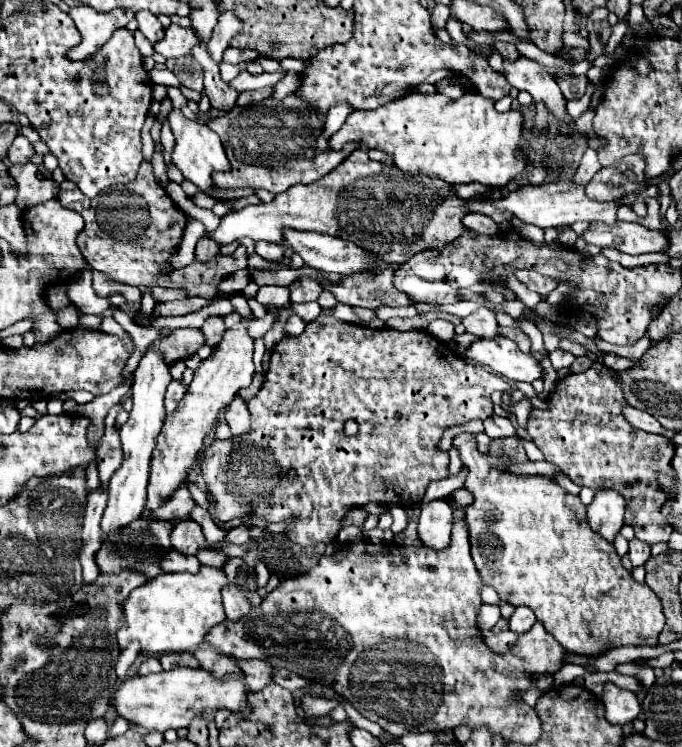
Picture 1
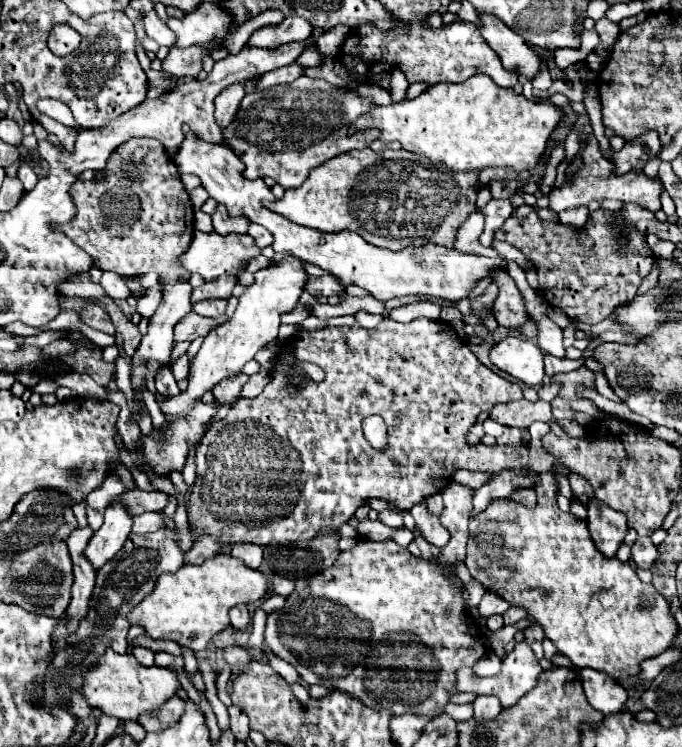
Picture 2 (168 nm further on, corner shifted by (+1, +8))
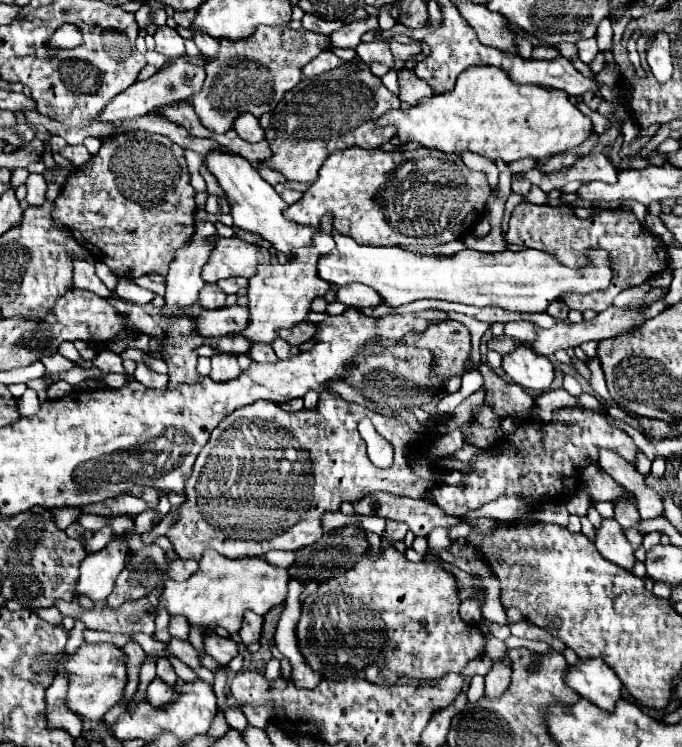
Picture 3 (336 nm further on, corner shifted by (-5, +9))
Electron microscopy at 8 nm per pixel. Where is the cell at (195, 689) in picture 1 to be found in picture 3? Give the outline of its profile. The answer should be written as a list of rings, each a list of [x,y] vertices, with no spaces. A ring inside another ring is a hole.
[[[84,643],[68,661],[64,661],[64,657],[60,655],[56,659],[56,665],[58,663],[64,663],[66,671],[70,673],[70,687],[66,701],[72,711],[80,713],[86,719],[100,721],[108,709],[112,709],[118,703],[124,703],[124,689],[128,683],[128,663],[120,647],[112,643],[98,643],[98,645]]]

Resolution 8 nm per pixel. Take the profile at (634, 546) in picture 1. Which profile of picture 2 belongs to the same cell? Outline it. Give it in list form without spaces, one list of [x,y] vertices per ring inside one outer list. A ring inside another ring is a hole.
[[[638,538],[636,544],[632,546],[632,558],[638,564],[638,568],[650,570],[656,564],[658,556],[660,556],[658,548],[652,544],[650,538]]]

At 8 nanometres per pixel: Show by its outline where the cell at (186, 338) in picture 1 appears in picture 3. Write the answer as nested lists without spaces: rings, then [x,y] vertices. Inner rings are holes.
[[[232,305],[216,311],[202,311],[200,315],[194,317],[196,333],[202,337],[220,337],[220,335],[236,333],[238,329],[246,327],[246,317],[248,317],[246,309],[248,307]]]

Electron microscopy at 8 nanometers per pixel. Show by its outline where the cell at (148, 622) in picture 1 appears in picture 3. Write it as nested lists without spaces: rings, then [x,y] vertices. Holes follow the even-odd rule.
[[[204,553],[200,559],[200,569],[192,573],[184,581],[170,579],[158,605],[154,607],[156,613],[166,609],[170,617],[184,615],[190,627],[196,627],[204,637],[214,633],[218,627],[224,633],[236,633],[240,629],[242,617],[246,609],[252,609],[258,615],[266,615],[266,611],[286,599],[288,593],[288,571],[268,565],[262,557],[240,557],[240,559],[226,559],[220,553]]]

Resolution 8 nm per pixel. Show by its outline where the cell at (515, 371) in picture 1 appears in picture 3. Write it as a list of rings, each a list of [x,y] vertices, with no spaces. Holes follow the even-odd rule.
[[[518,345],[510,355],[502,359],[502,369],[514,383],[528,391],[548,391],[554,379],[554,367],[548,357],[534,353],[526,345]]]

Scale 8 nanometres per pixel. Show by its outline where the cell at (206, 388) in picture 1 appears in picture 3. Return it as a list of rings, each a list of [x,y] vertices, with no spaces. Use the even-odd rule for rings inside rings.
[[[322,221],[322,229],[312,237],[312,245],[298,249],[298,253],[294,253],[294,261],[288,261],[278,267],[272,265],[257,267],[257,273],[250,279],[250,289],[248,289],[248,299],[250,299],[248,325],[240,333],[232,333],[232,335],[242,335],[252,345],[258,343],[270,345],[274,339],[278,339],[278,329],[298,325],[308,317],[312,299],[326,295],[326,291],[330,289],[330,283],[322,281],[316,271],[318,257],[334,249],[334,239],[330,231],[332,231],[330,221]]]

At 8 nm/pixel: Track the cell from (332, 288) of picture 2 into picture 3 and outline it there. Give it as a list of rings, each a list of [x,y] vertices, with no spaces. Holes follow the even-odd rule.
[[[344,285],[336,291],[336,301],[348,305],[348,307],[376,307],[382,301],[378,301],[378,293],[370,289],[368,285]]]

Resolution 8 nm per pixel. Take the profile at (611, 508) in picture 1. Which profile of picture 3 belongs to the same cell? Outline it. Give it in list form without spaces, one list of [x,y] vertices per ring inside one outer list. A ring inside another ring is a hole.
[[[602,519],[602,527],[596,529],[594,545],[602,553],[602,557],[606,557],[608,561],[624,569],[632,569],[634,549],[628,543],[624,529],[618,525],[616,519]]]

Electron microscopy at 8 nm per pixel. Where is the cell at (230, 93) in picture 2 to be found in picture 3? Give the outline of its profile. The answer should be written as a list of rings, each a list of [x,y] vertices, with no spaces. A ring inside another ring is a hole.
[[[240,113],[236,119],[234,119],[234,131],[246,139],[246,141],[262,141],[264,139],[264,131],[260,129],[258,125],[258,119],[252,115],[252,113]]]

